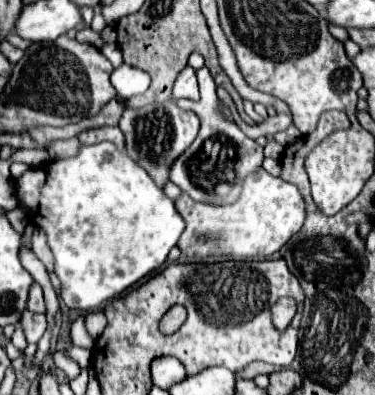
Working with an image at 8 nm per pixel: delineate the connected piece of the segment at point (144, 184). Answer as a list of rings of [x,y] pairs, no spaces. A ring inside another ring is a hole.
[[[110,143],[90,147],[82,145],[76,157],[28,169],[16,179],[16,195],[20,203],[26,203],[32,211],[32,221],[48,235],[48,245],[56,259],[54,273],[62,285],[62,301],[70,309],[78,309],[82,313],[96,311],[102,303],[118,297],[126,287],[158,269],[184,231],[184,221],[174,209],[174,201],[154,185],[150,175],[134,163],[126,151],[114,149]]]

